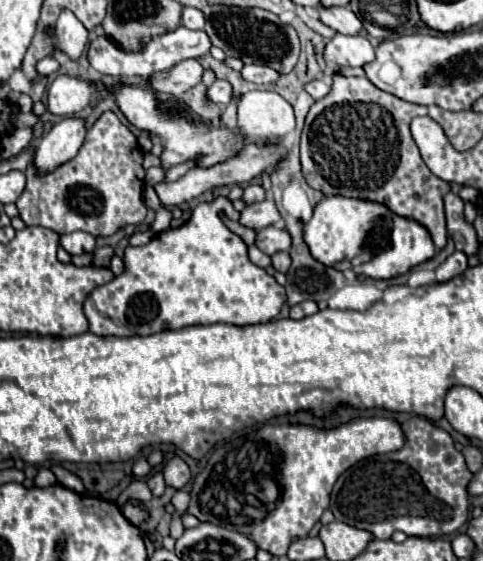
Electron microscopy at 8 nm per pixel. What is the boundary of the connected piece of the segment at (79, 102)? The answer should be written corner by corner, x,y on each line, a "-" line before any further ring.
58,76
48,88
48,112
56,116
74,116
90,104
92,84
86,78

